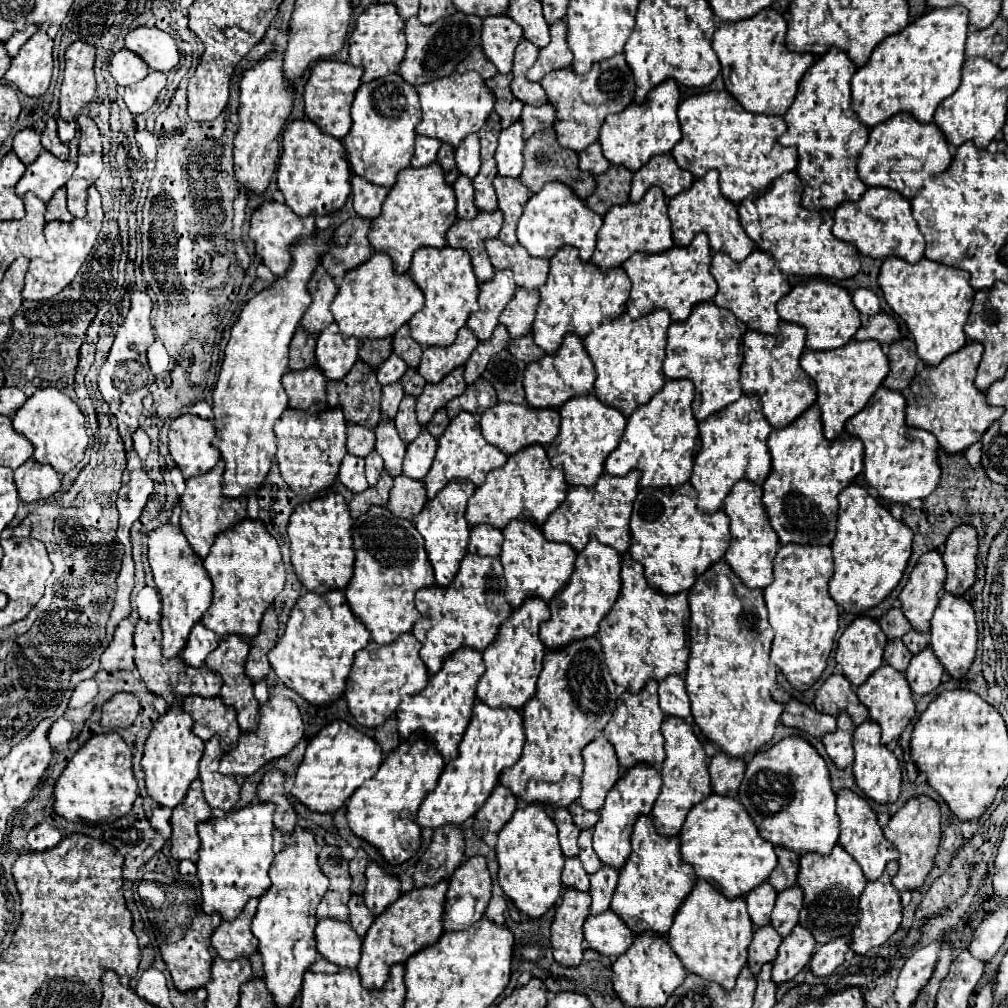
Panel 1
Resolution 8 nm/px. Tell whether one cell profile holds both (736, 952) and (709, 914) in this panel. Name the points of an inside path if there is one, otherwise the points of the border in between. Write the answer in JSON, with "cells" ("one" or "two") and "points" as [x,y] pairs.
{"cells":"one","points":[[725,933]]}

